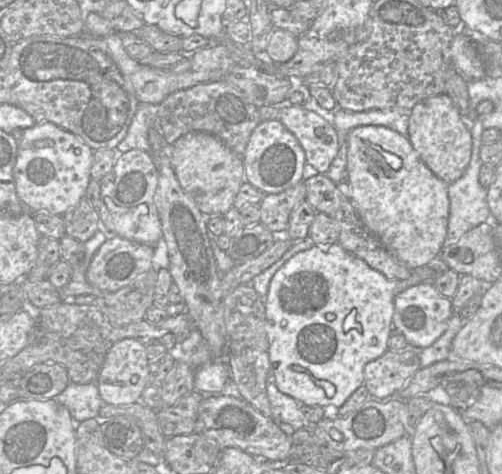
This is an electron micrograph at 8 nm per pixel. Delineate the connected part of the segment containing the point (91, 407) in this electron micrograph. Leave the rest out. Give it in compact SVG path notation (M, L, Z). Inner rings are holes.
M70 382L65 390L54 399L66 407L71 417L77 422L97 419L100 409L105 405L96 382L89 384Z

